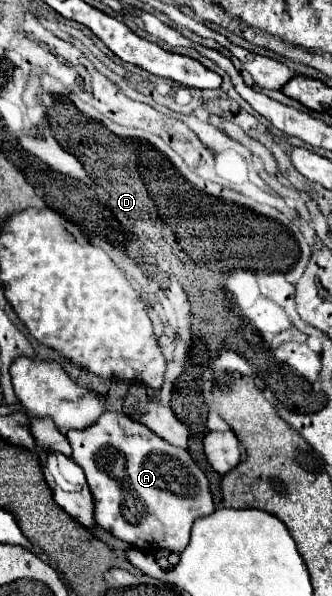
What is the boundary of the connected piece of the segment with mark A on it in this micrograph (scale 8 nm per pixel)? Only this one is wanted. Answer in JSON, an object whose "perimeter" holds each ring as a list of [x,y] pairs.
{"perimeter":[[[119,411],[103,413],[99,421],[87,429],[69,431],[67,439],[73,449],[73,461],[85,471],[93,495],[93,515],[97,525],[137,549],[167,549],[171,553],[181,553],[189,543],[189,531],[195,519],[211,515],[215,511],[209,493],[209,481],[193,461],[189,451],[171,447],[171,443],[155,435],[151,429],[137,421],[131,421]]]}

